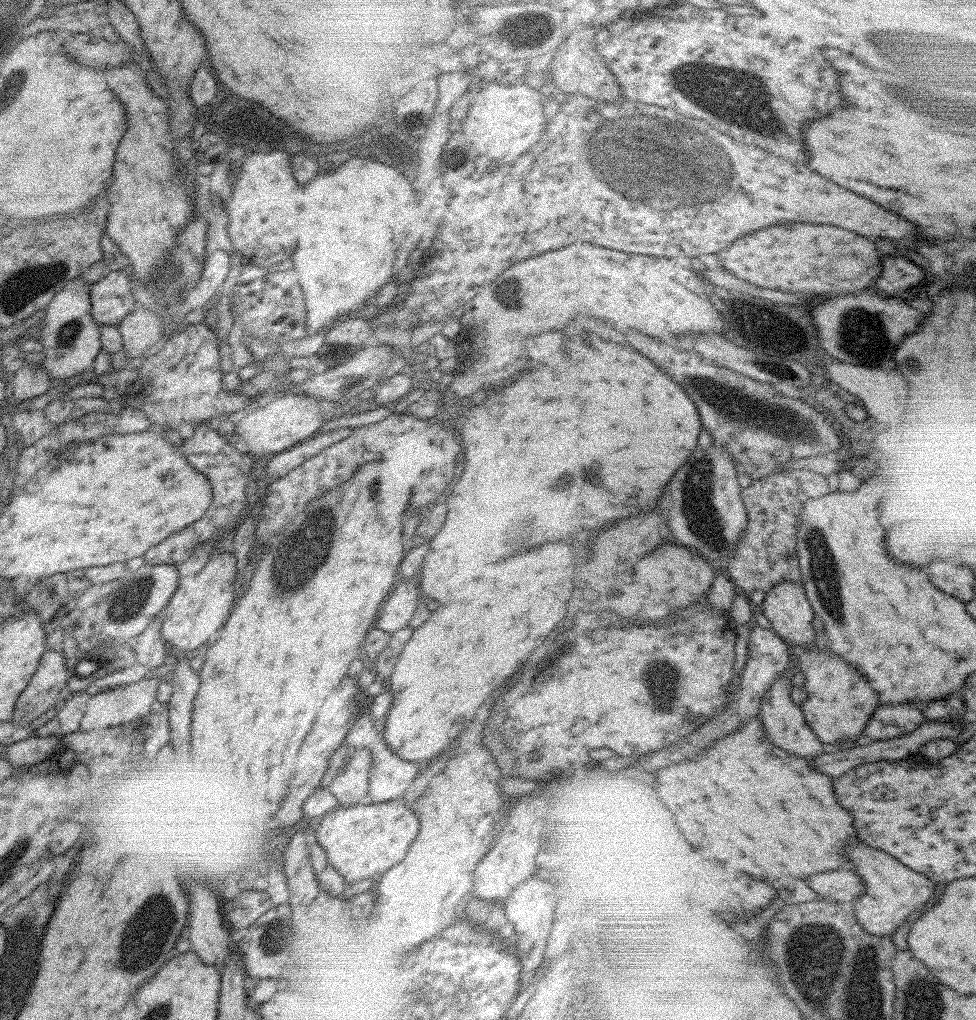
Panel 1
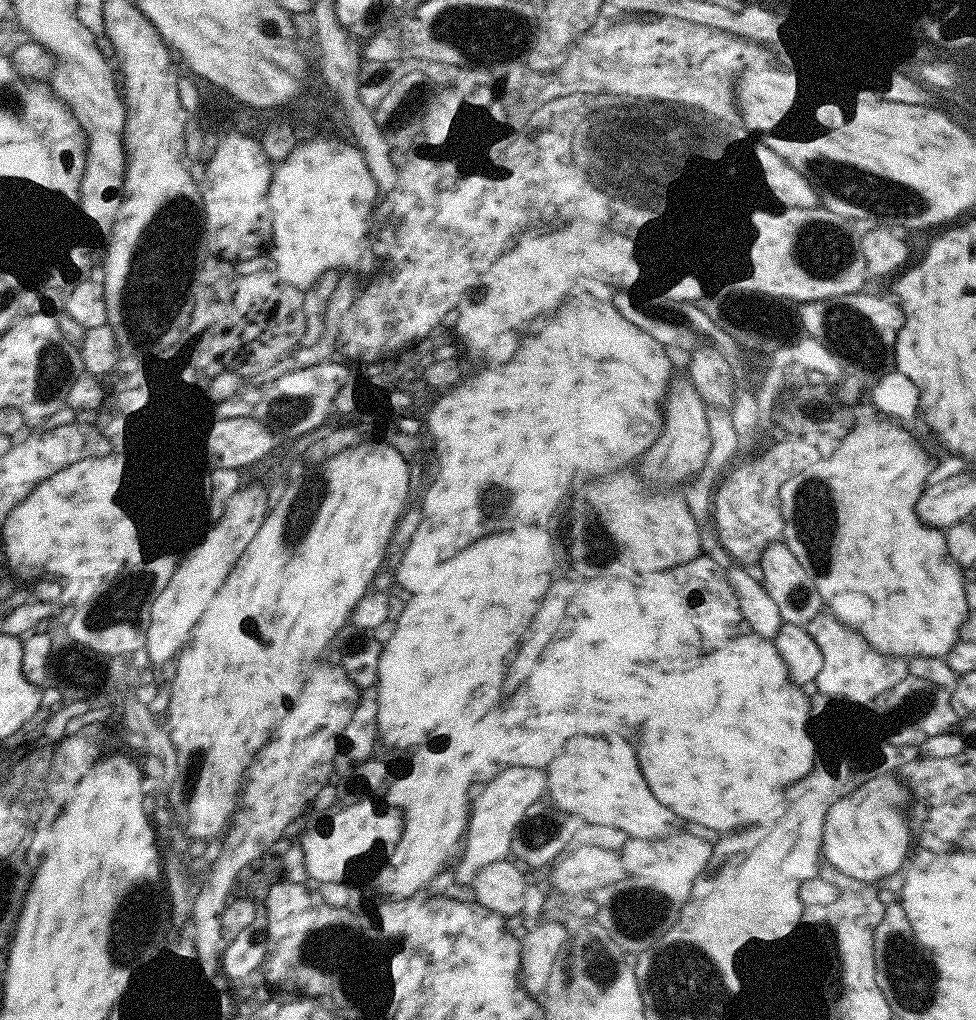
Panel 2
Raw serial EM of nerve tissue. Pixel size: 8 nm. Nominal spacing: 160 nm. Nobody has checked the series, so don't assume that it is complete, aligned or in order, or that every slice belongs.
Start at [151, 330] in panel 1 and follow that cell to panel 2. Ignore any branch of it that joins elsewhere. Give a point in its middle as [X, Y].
[97, 353]

